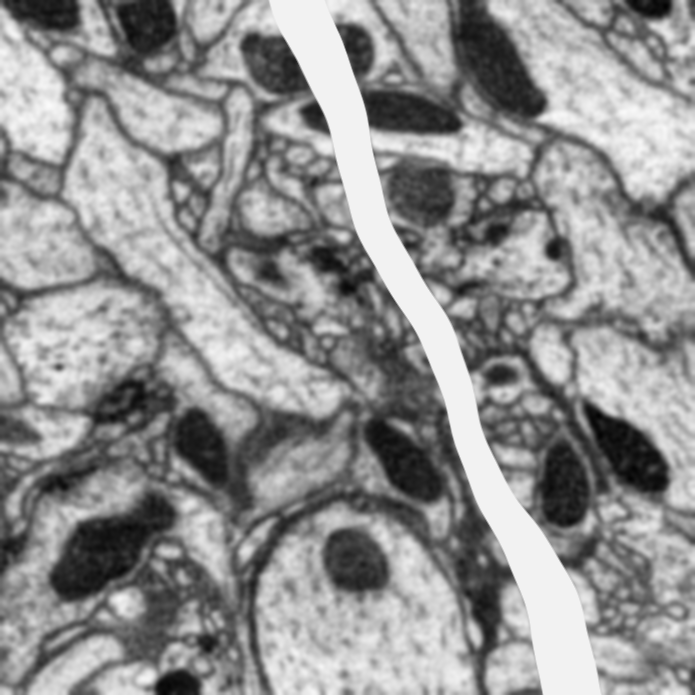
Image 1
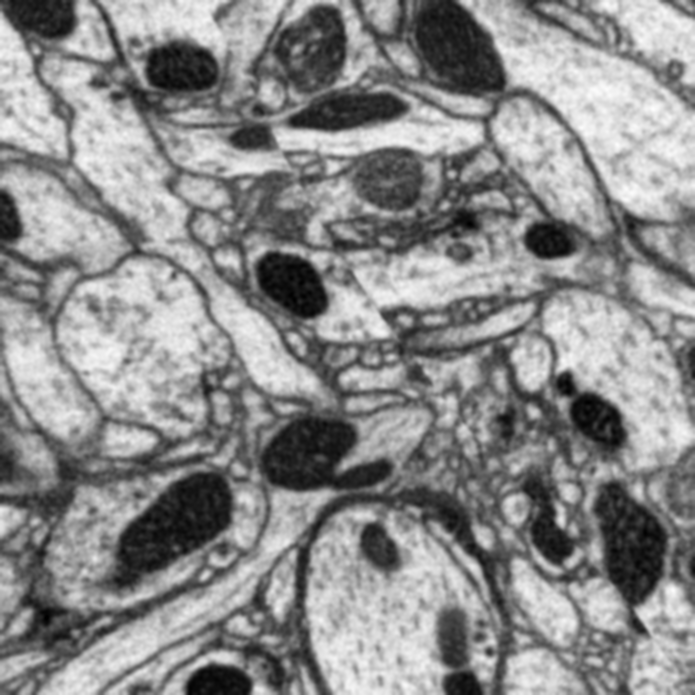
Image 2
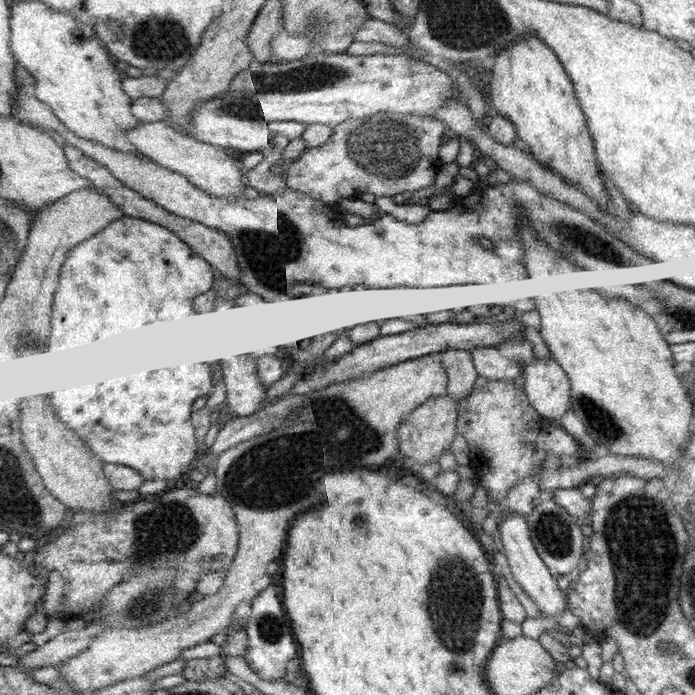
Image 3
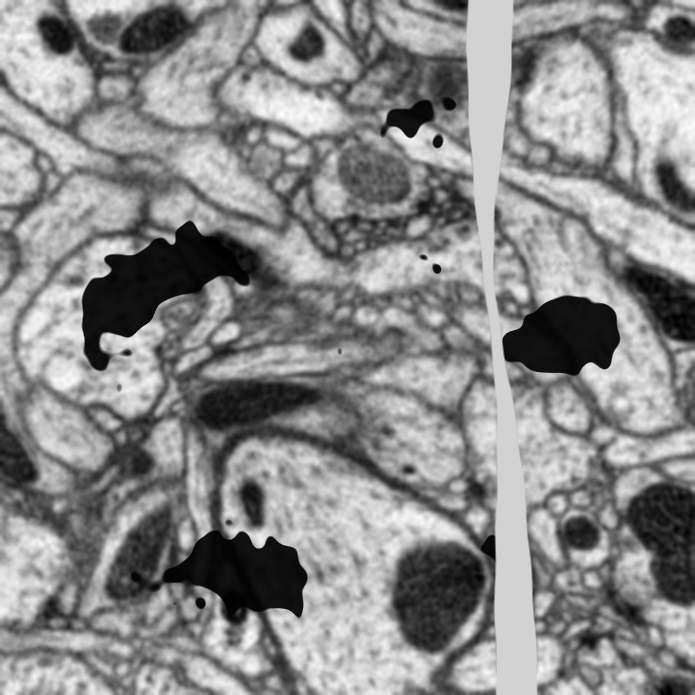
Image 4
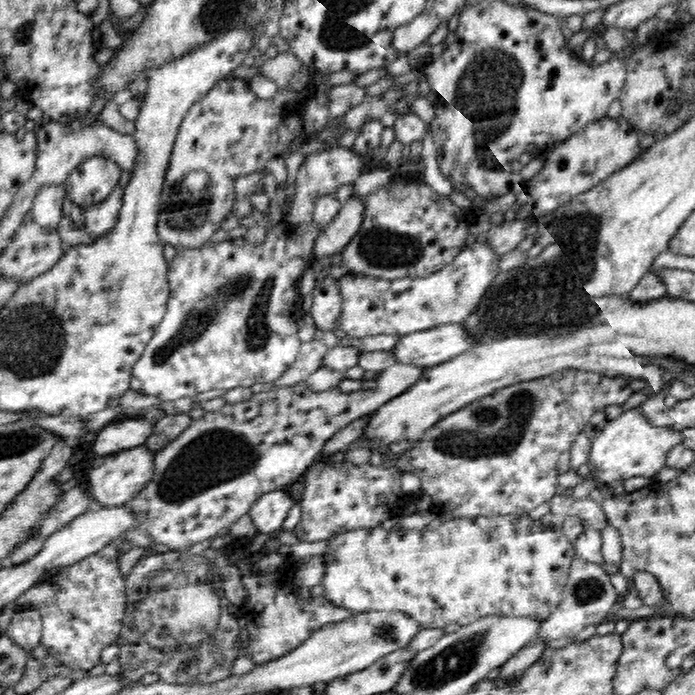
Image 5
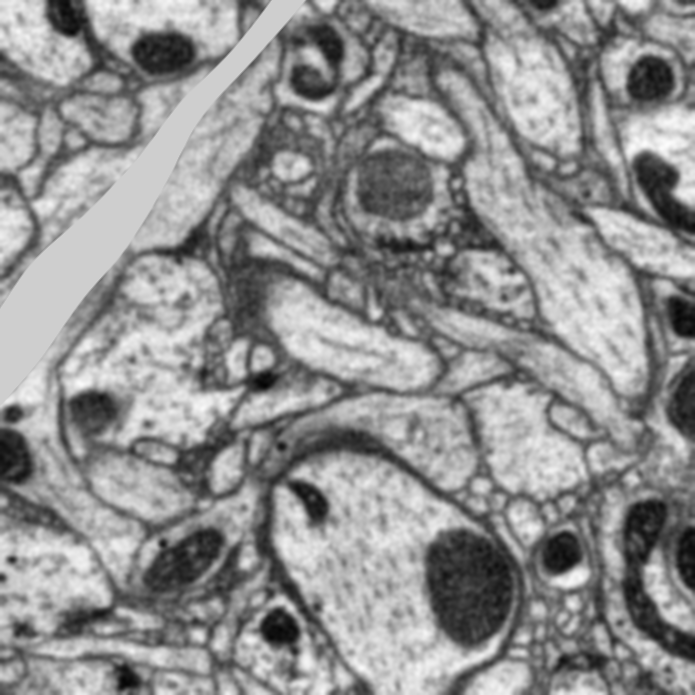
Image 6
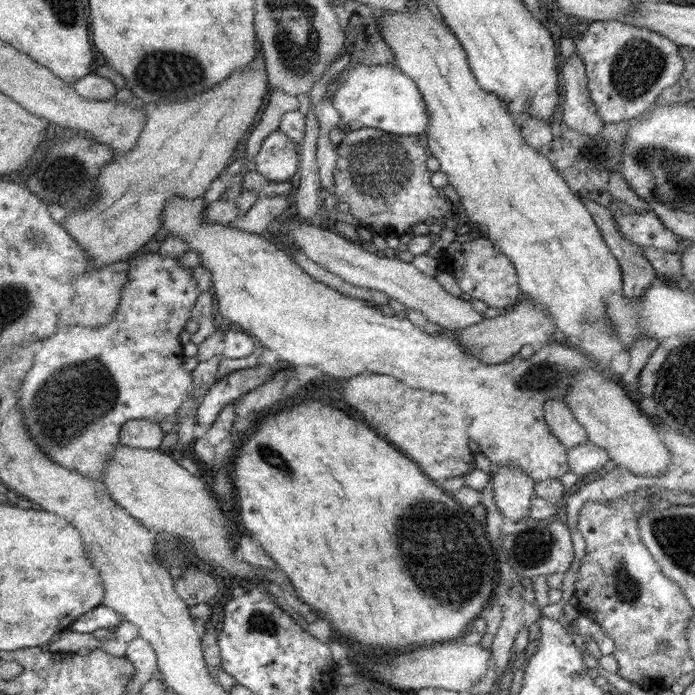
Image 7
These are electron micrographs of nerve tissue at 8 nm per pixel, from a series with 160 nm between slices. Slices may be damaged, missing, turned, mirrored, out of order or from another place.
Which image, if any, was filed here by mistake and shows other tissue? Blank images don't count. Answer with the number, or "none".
5

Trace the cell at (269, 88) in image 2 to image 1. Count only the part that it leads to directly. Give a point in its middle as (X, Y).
(239, 108)

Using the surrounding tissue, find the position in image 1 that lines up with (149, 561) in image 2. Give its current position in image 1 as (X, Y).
(116, 555)

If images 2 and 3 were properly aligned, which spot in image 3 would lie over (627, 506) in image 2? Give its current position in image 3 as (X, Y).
(645, 533)

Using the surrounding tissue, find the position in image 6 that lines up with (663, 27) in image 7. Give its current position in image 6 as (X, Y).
(678, 40)

